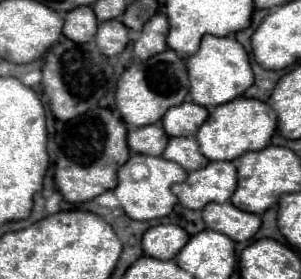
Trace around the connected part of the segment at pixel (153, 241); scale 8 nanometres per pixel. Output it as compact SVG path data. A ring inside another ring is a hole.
M158 224L144 232L142 248L146 256L158 260L172 260L188 242L188 232L176 224Z

